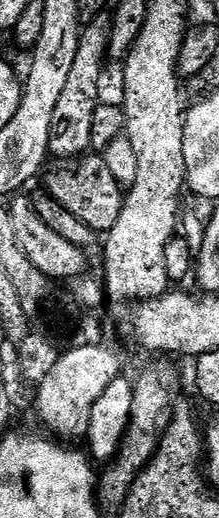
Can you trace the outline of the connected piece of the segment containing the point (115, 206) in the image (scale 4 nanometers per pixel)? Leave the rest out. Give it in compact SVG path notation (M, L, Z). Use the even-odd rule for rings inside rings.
M85 154L76 162L65 162L61 168L50 167L44 177L43 188L65 210L69 210L75 218L86 224L98 234L107 234L115 226L121 213L123 203L123 188L117 179L107 170L104 159L97 154Z

